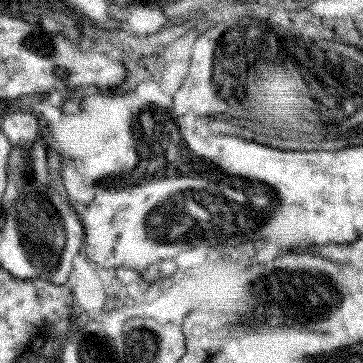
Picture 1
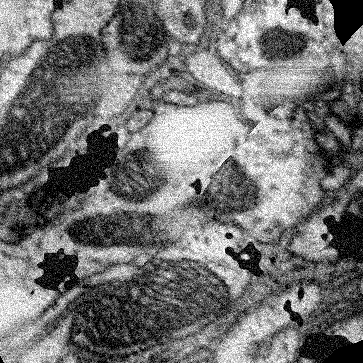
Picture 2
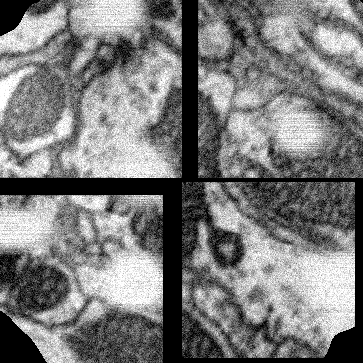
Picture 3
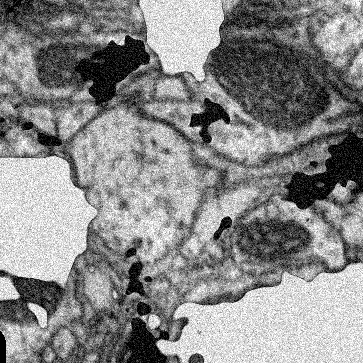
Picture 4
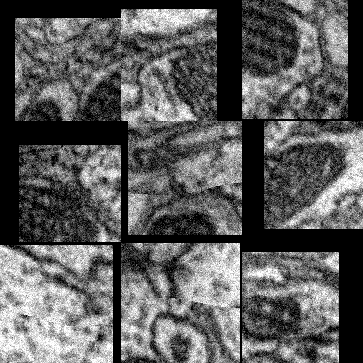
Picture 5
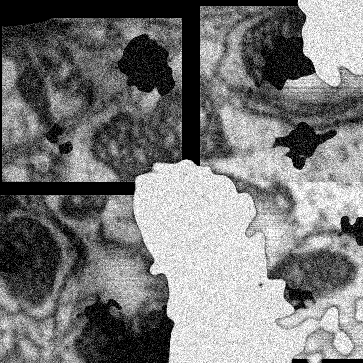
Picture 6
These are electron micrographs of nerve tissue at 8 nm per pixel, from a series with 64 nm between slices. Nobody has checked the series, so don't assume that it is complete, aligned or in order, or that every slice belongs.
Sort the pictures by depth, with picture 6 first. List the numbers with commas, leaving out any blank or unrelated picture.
6, 1, 3, 2, 5, 4

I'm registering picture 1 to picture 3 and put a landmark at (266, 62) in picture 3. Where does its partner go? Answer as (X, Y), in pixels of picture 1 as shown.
(160, 44)

